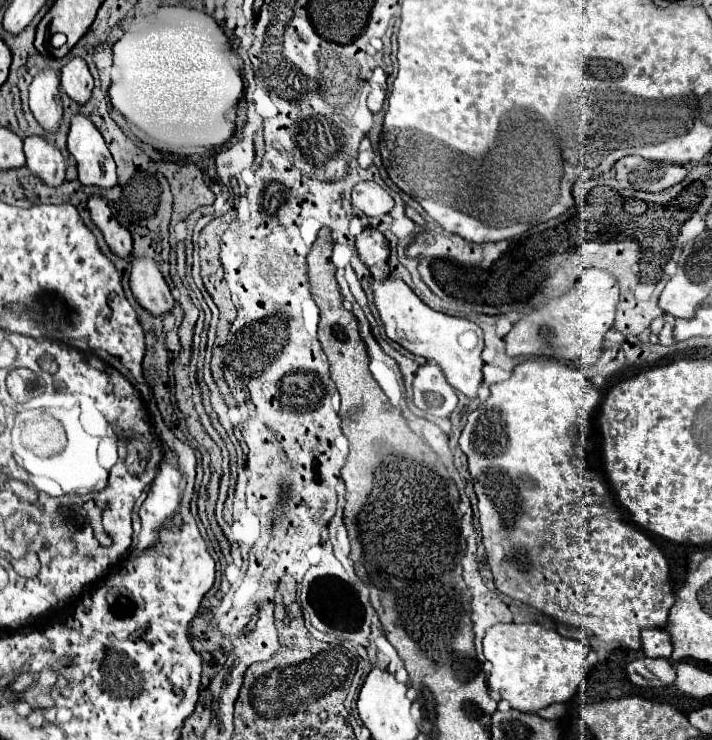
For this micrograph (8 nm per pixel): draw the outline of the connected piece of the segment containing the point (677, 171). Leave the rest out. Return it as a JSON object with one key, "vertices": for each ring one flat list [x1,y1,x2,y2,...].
{"vertices":[[625,156,615,164,617,182,621,188,635,188,645,192,661,192,679,184,687,170,677,164,659,164,641,156]]}

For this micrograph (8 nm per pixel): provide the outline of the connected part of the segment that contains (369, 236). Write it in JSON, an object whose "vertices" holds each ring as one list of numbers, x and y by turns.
{"vertices":[[367,228,357,236,357,254,363,264,379,266,389,260,389,240,375,228]]}

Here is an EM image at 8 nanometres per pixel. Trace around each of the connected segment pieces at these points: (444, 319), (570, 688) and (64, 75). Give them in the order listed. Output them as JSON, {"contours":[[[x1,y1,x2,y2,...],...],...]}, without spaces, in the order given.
{"contours":[[[389,276,387,280,375,282,373,280,373,292,375,292,375,304,381,314,385,332,391,340,399,342,403,348,407,348,415,356,425,356,435,360,443,372,447,382,465,394,467,398,475,398,477,390,481,386,481,352,483,352,483,332,475,322,469,322,465,318,447,316,443,312,431,310,427,304,419,300,419,296,399,278]],[[495,624,485,632,483,654,493,664,489,672,489,688,499,692,503,700,519,712,537,712,555,702,567,702,579,690,585,674,597,664,597,652,571,638,563,638,555,630,541,624]],[[83,58,69,60,61,70,61,86,63,90,77,102,87,102,93,90,93,76]]]}

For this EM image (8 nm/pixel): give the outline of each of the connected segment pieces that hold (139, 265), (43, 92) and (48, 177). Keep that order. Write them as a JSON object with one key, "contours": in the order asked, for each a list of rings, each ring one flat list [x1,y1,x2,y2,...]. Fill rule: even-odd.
{"contours":[[[131,258,131,290,139,304,151,314,167,314,173,310,171,290,159,270,157,262,151,258]],[[45,68,33,78,29,86,29,106,45,130,55,132,59,128,63,104,59,94,59,74,55,70]],[[27,136,25,138,25,156,27,168,39,176,49,186,59,186,65,180,65,160,55,142,45,140,43,136]]]}

